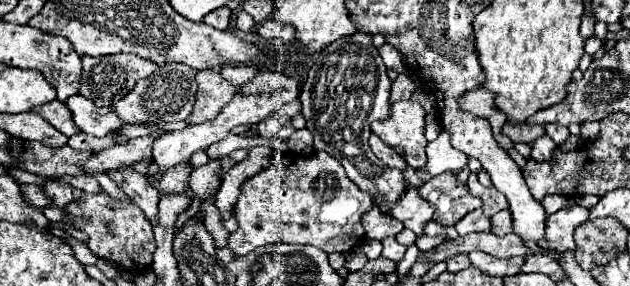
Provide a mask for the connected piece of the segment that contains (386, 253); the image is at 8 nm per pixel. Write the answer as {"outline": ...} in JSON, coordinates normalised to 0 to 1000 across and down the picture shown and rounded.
{"outline":[[[627,832],[608,839],[608,902],[617,902],[617,909],[624,909],[624,916],[633,923],[640,909],[643,881],[646,881],[646,867],[637,860],[637,853],[630,853]]]}

